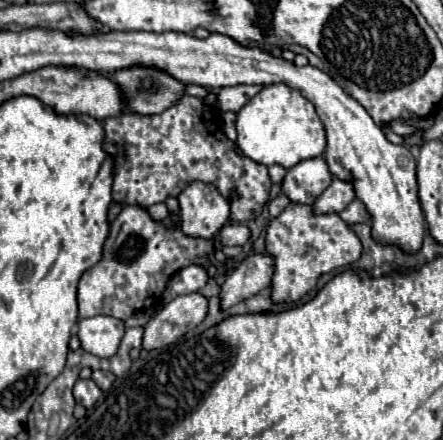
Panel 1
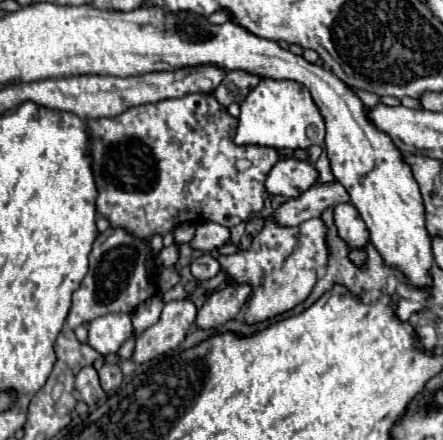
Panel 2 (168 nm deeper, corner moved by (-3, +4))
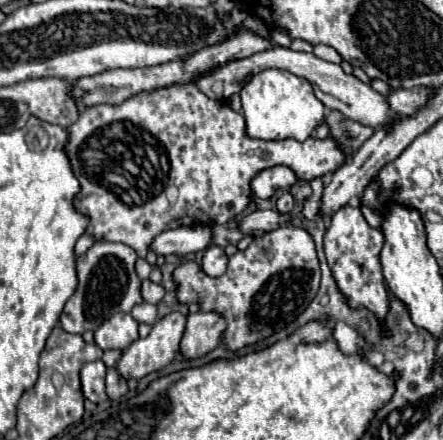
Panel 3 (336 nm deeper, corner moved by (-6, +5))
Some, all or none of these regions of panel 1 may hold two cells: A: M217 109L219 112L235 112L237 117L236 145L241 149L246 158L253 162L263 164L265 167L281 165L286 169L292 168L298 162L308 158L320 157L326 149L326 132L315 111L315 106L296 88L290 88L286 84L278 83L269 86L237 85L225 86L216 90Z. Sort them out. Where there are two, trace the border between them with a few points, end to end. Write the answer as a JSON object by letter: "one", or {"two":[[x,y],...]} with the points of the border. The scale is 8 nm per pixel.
{"A":{"two":[[261,86],[249,99],[235,112]]}}

